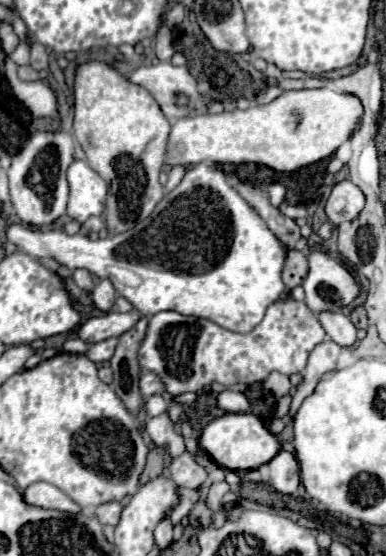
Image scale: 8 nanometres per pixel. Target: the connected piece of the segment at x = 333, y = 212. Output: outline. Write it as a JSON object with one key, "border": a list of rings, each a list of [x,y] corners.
{"border":[[[343,180],[333,186],[331,196],[325,204],[325,214],[333,226],[339,226],[345,220],[349,222],[355,220],[363,206],[365,206],[363,192],[351,180]]]}

